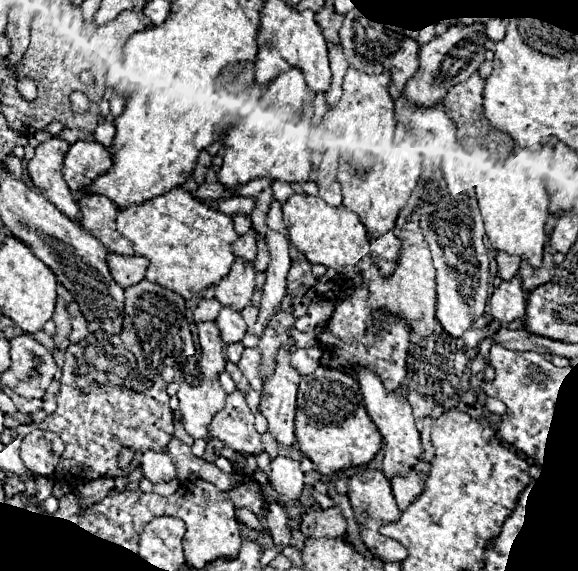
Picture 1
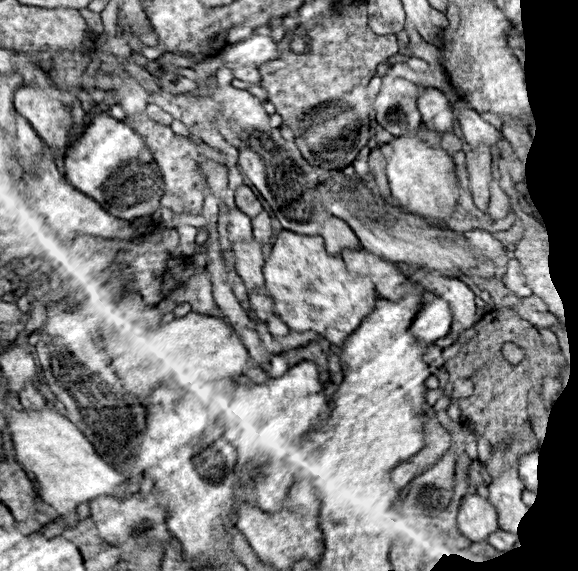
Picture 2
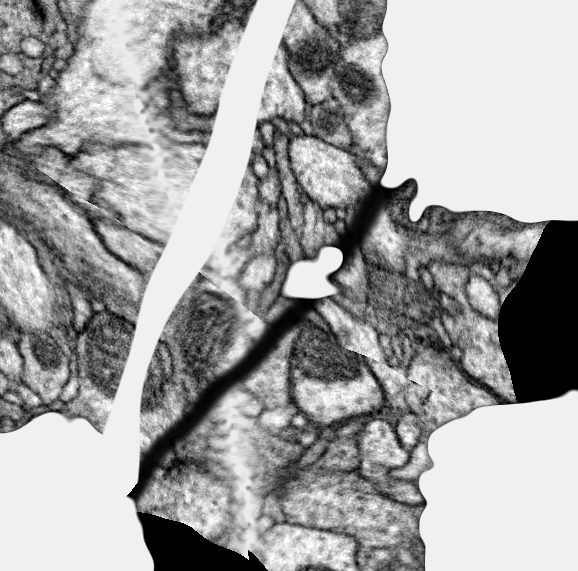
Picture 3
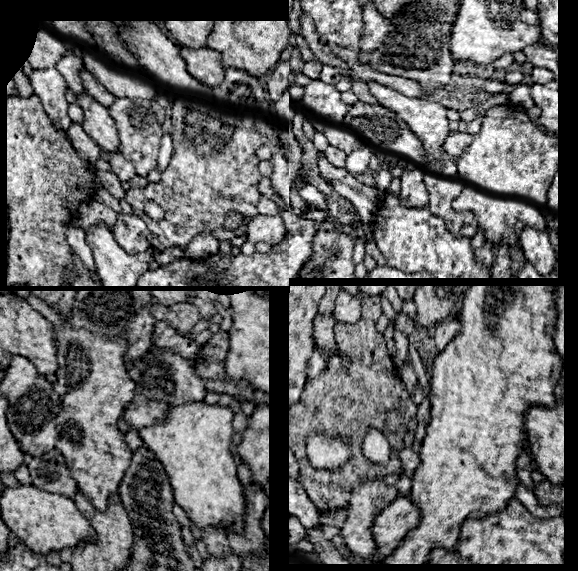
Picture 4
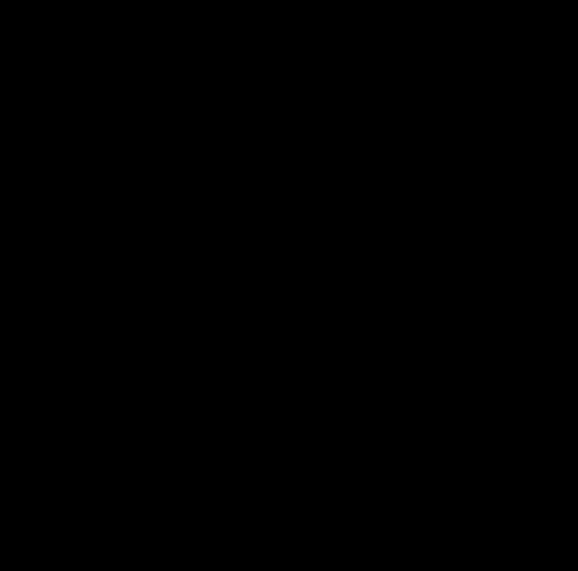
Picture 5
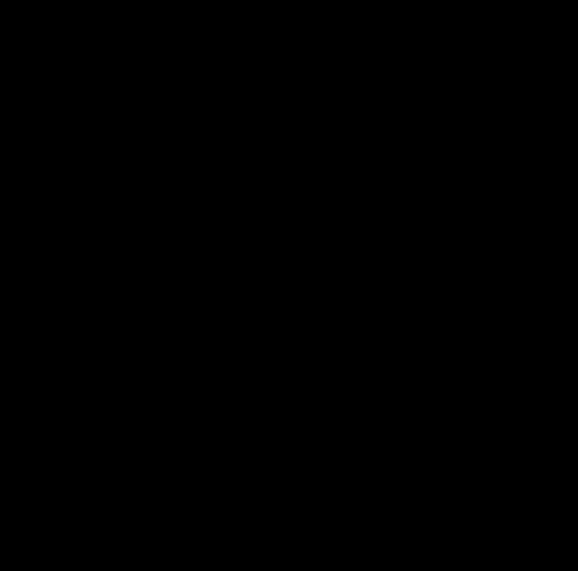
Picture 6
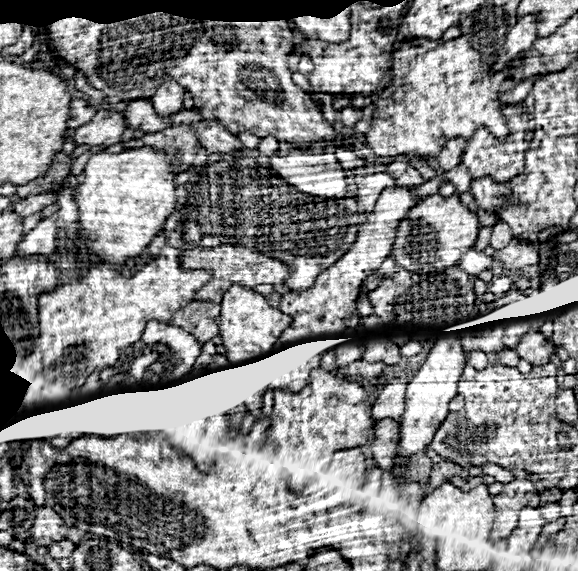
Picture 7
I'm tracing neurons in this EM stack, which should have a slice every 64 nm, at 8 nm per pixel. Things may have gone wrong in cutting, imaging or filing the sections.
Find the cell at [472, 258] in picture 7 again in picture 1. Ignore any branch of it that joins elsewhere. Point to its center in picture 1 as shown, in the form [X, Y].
[287, 477]

